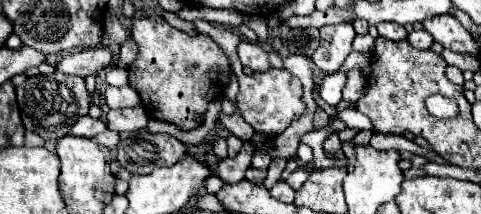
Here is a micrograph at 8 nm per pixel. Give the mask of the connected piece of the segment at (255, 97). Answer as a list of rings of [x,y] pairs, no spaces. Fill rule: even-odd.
[[[196,20],[194,23],[197,31],[200,34],[207,34],[223,48],[224,52],[227,54],[229,61],[232,65],[233,72],[235,73],[237,80],[239,82],[239,94],[237,94],[237,104],[239,104],[239,110],[241,110],[241,116],[255,128],[255,130],[259,130],[259,132],[265,132],[265,134],[281,134],[287,126],[289,126],[289,122],[293,120],[293,118],[297,118],[297,116],[301,116],[303,112],[305,112],[305,104],[301,102],[301,82],[291,74],[291,72],[287,72],[287,70],[277,70],[277,68],[271,68],[269,72],[257,72],[257,74],[251,74],[251,76],[247,76],[247,74],[243,73],[243,66],[240,63],[237,46],[240,43],[240,39],[237,35],[229,32],[228,30],[224,30],[222,28],[214,27],[211,23],[204,20]]]

